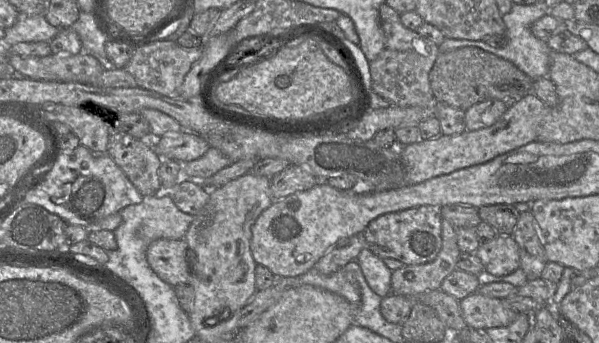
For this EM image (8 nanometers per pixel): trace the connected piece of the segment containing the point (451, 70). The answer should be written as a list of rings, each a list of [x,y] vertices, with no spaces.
[[[463,47],[439,53],[430,73],[429,82],[439,103],[467,110],[476,103],[499,99],[515,102],[533,93],[534,79],[518,69],[513,63],[476,47]]]

